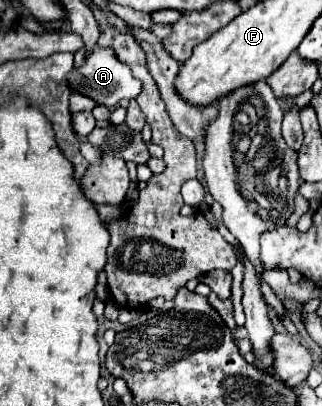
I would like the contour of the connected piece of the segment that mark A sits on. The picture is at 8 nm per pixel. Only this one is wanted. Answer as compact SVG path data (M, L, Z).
M95 47L91 53L87 53L87 63L81 69L73 69L69 73L69 85L73 91L79 91L105 107L115 107L121 101L135 99L141 91L141 81L131 75L129 67L125 67L125 63L121 63L111 49L103 47Z

